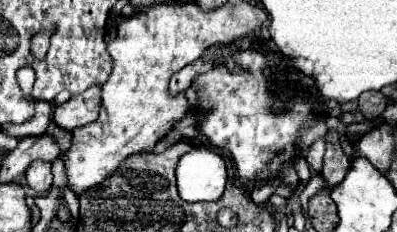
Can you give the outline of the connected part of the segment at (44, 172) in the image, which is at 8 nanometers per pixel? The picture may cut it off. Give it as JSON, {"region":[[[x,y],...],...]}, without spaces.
{"region":[[[32,161],[32,165],[26,171],[26,181],[28,185],[38,191],[46,193],[52,185],[52,173],[50,173],[50,163],[46,161]]]}

